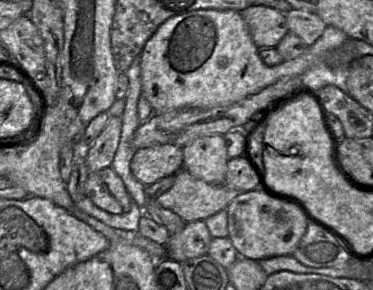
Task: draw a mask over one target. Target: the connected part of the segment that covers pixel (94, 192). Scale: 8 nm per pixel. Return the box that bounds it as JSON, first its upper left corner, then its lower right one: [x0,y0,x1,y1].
[85,167,132,214]

